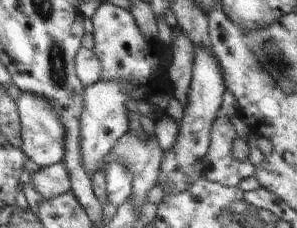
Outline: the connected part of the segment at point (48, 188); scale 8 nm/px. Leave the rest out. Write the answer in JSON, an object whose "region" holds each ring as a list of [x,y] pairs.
{"region":[[[60,162],[36,170],[32,174],[32,188],[40,194],[40,198],[56,198],[64,192],[70,192],[70,180],[64,164]]]}

